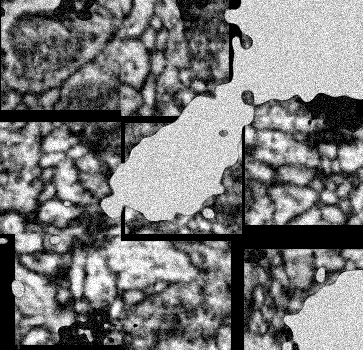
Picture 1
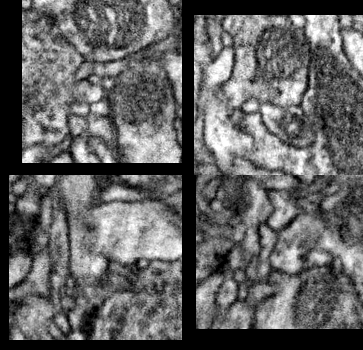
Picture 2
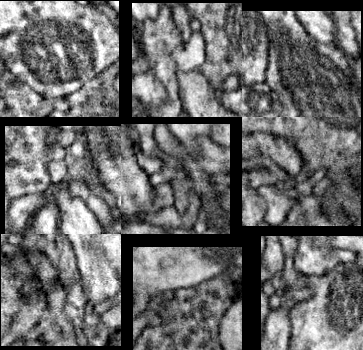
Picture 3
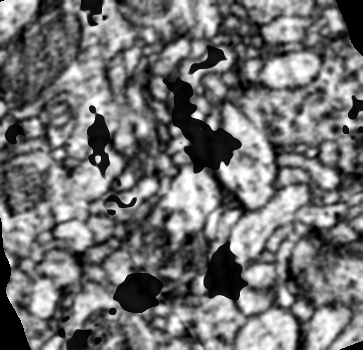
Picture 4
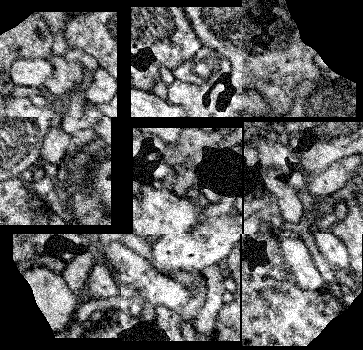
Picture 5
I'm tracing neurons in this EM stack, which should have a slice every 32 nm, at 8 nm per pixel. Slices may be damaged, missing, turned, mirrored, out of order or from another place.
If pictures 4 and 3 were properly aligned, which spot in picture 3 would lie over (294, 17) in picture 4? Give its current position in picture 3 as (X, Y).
(287, 345)

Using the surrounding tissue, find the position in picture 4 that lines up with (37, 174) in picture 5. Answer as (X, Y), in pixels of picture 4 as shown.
(158, 323)

